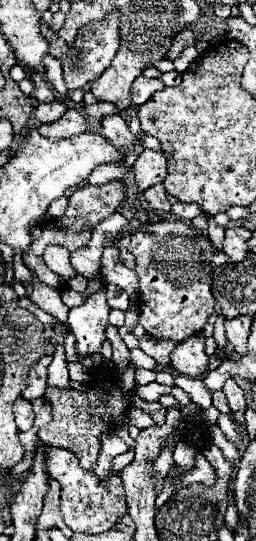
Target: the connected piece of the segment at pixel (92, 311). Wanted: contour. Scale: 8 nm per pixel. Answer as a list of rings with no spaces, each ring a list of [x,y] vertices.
[[[106,287],[98,293],[88,295],[80,307],[70,309],[68,327],[76,335],[76,349],[82,357],[98,353],[106,341],[104,329],[108,325],[110,307],[106,303]]]

